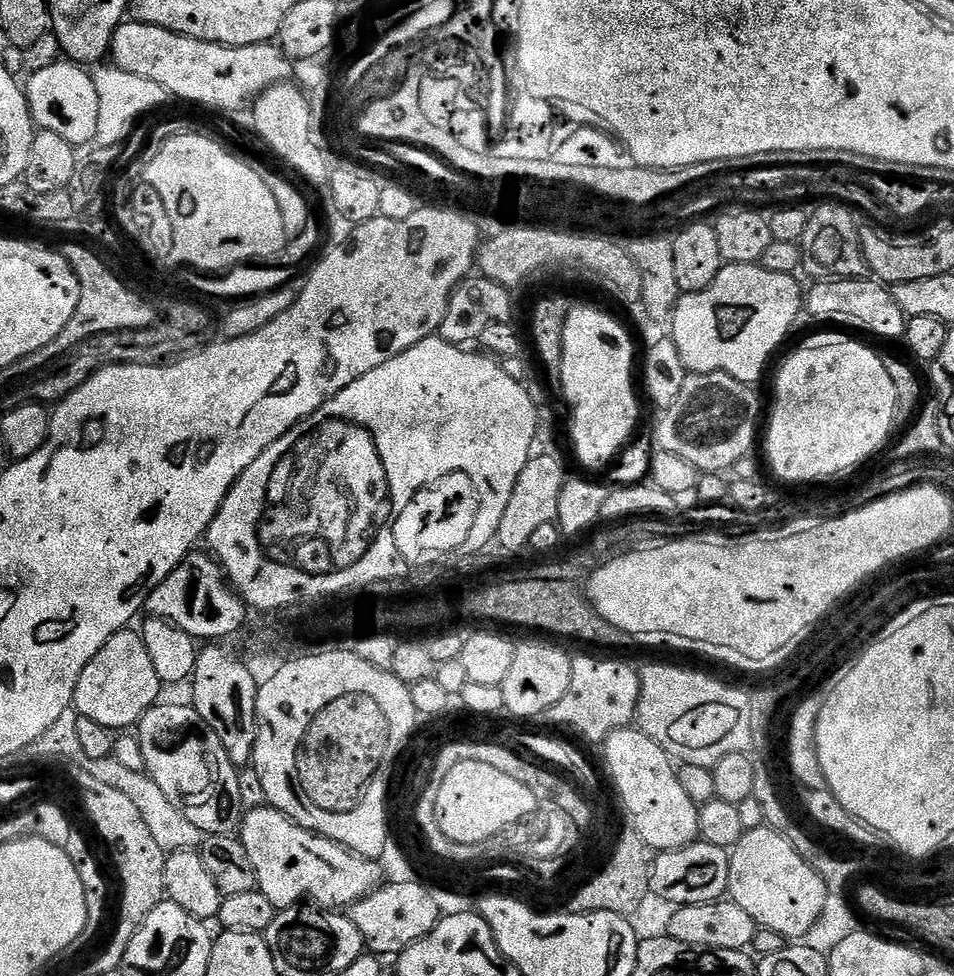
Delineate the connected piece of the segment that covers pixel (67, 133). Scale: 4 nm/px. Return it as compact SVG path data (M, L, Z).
M63 62L64 64L48 64L40 68L32 77L26 80L26 95L28 108L32 111L32 123L40 130L54 130L66 142L83 146L92 144L98 134L98 92L92 81L92 72L87 67L75 62Z

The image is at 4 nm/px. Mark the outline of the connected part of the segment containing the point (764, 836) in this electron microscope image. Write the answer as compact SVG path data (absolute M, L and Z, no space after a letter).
M767 826L745 832L731 849L727 895L742 906L760 928L769 928L786 938L804 938L820 920L830 897L819 874L796 852L783 834Z

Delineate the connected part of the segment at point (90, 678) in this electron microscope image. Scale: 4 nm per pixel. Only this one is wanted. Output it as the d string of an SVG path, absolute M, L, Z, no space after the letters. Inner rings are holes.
M127 628L107 640L106 646L94 656L90 663L83 668L82 676L75 687L73 707L80 716L90 718L92 724L102 725L111 731L126 730L139 723L144 713L159 701L163 684L155 673L154 662L150 659L150 652L146 650L143 637L133 629Z

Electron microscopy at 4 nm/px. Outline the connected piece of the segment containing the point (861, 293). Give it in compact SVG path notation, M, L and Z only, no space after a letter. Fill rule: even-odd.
M865 278L863 280L822 280L811 285L813 288L807 289L803 297L802 304L816 320L821 320L824 326L836 326L832 324L841 324L844 328L857 328L860 332L869 332L872 336L881 336L884 340L903 341L904 331L909 322L909 317L904 315L902 306L894 302L892 290L889 285L875 279Z

